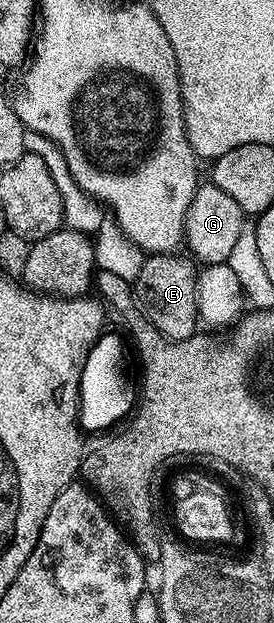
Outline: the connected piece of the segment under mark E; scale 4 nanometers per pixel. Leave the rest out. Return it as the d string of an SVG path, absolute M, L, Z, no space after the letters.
M157 253L145 258L140 275L132 282L134 303L138 310L164 335L167 341L183 341L195 336L200 329L198 315L198 274L195 262L189 256L178 257L174 253Z

